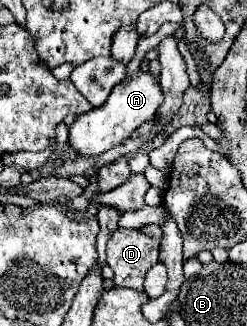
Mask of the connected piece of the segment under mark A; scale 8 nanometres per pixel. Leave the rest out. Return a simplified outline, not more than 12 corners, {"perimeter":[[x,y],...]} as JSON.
{"perimeter":[[144,69],[104,105],[76,117],[70,145],[100,155],[122,145],[162,105]]}

